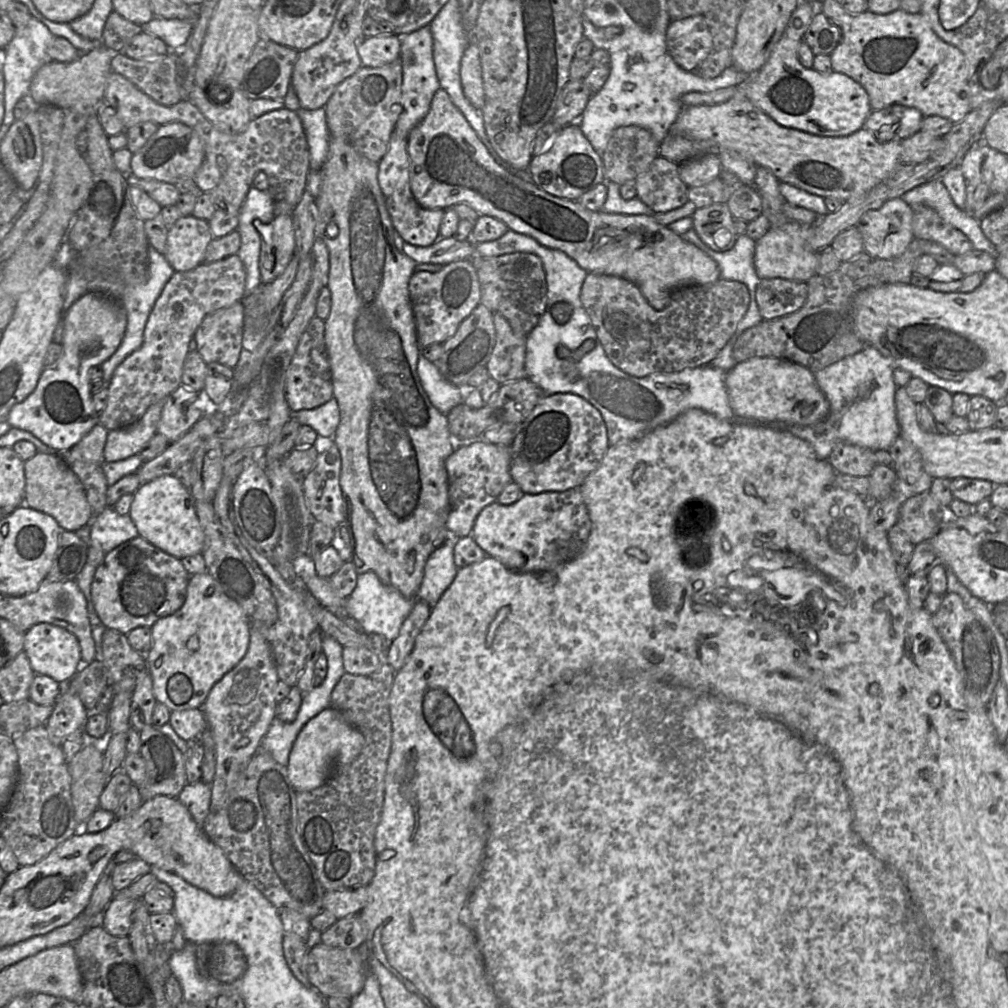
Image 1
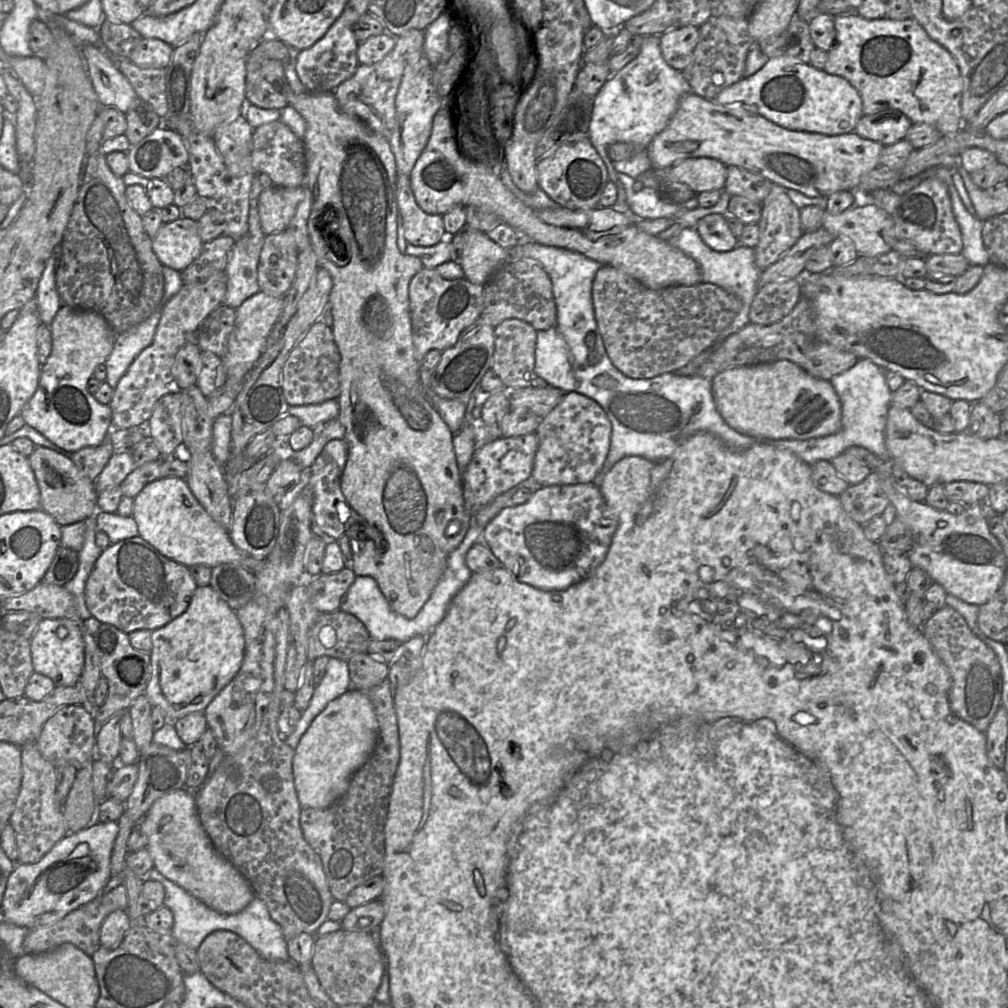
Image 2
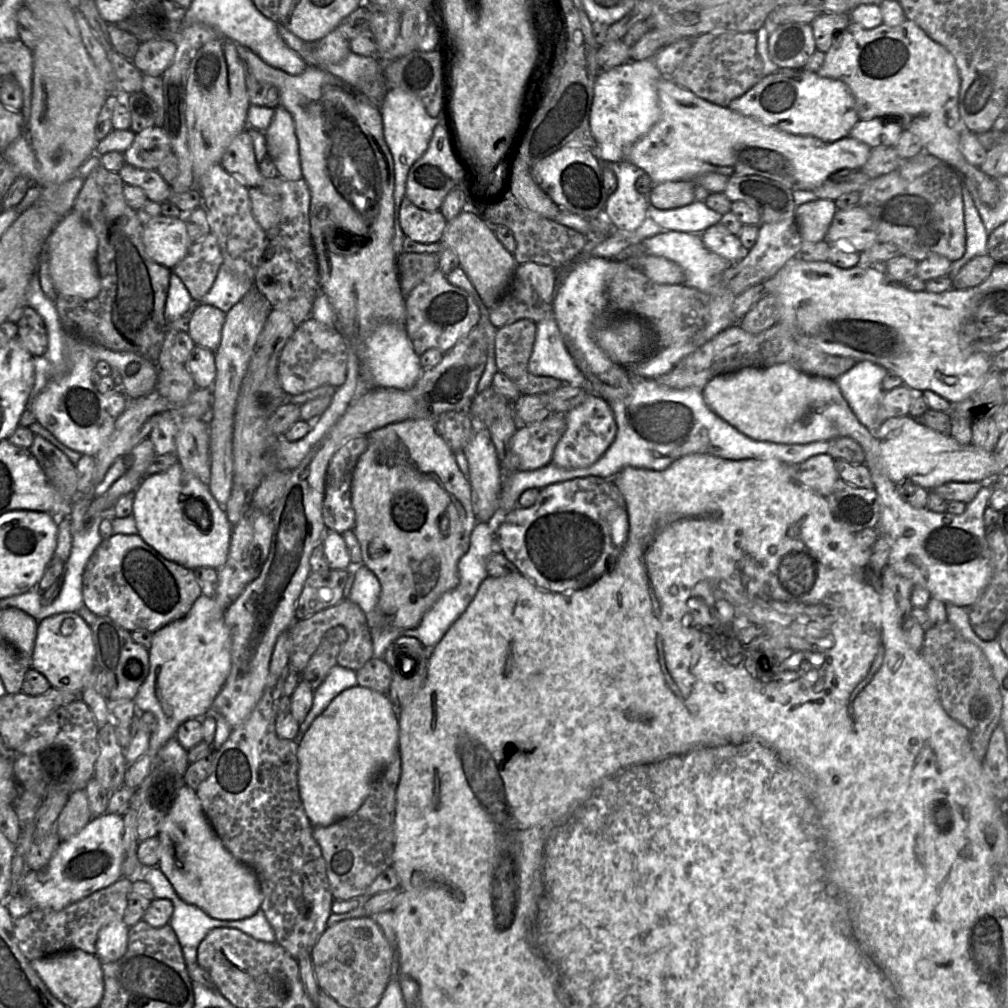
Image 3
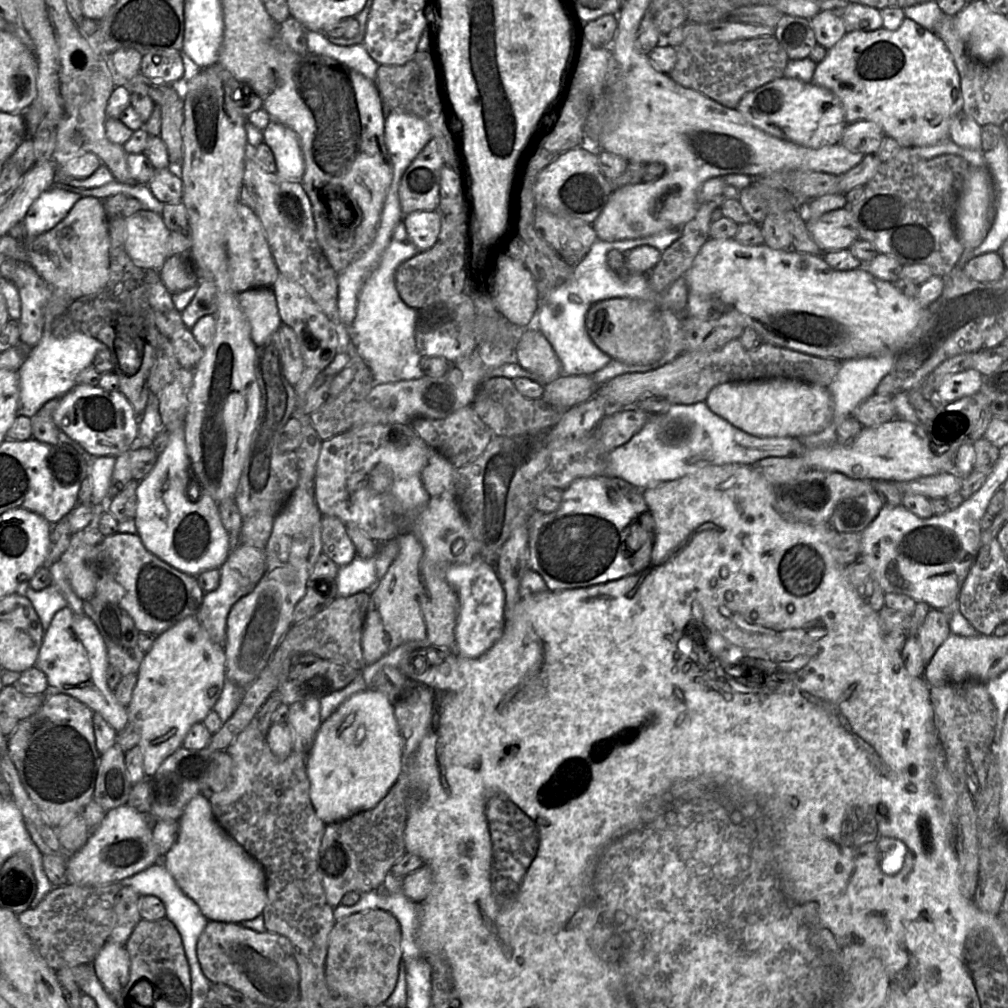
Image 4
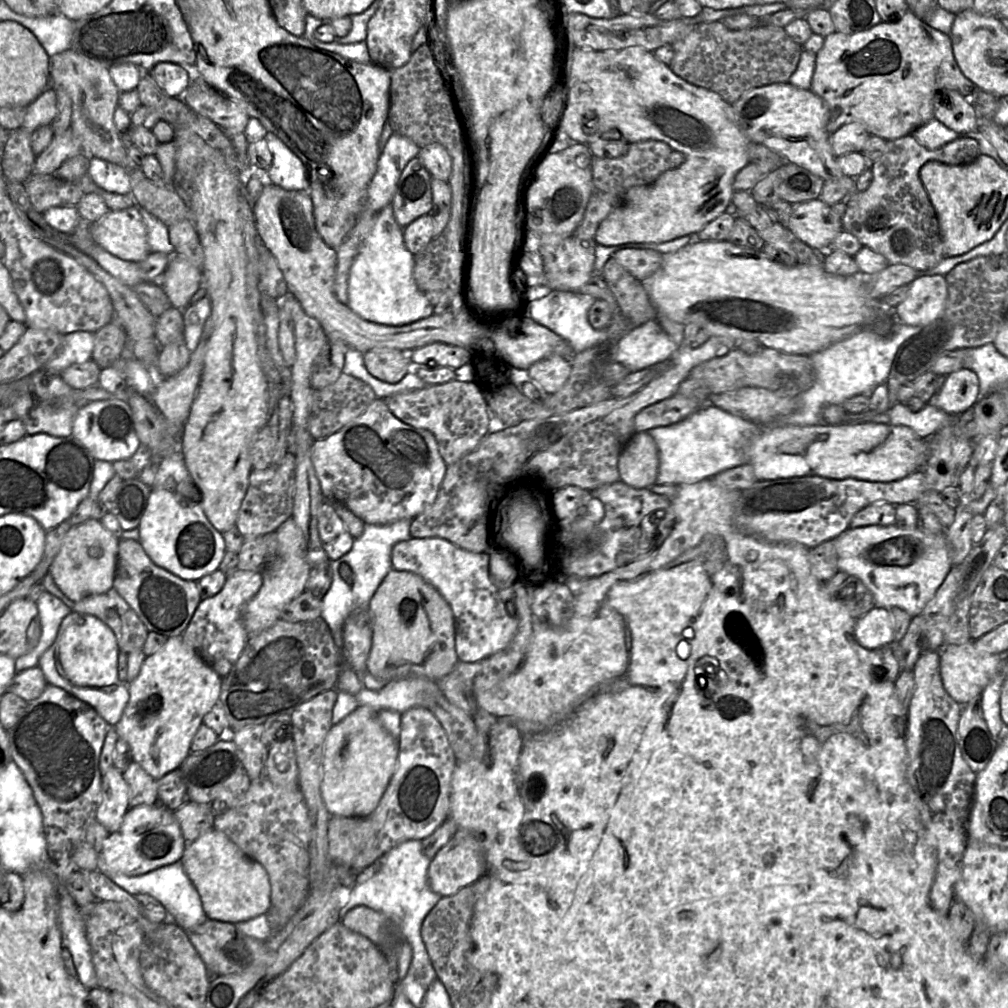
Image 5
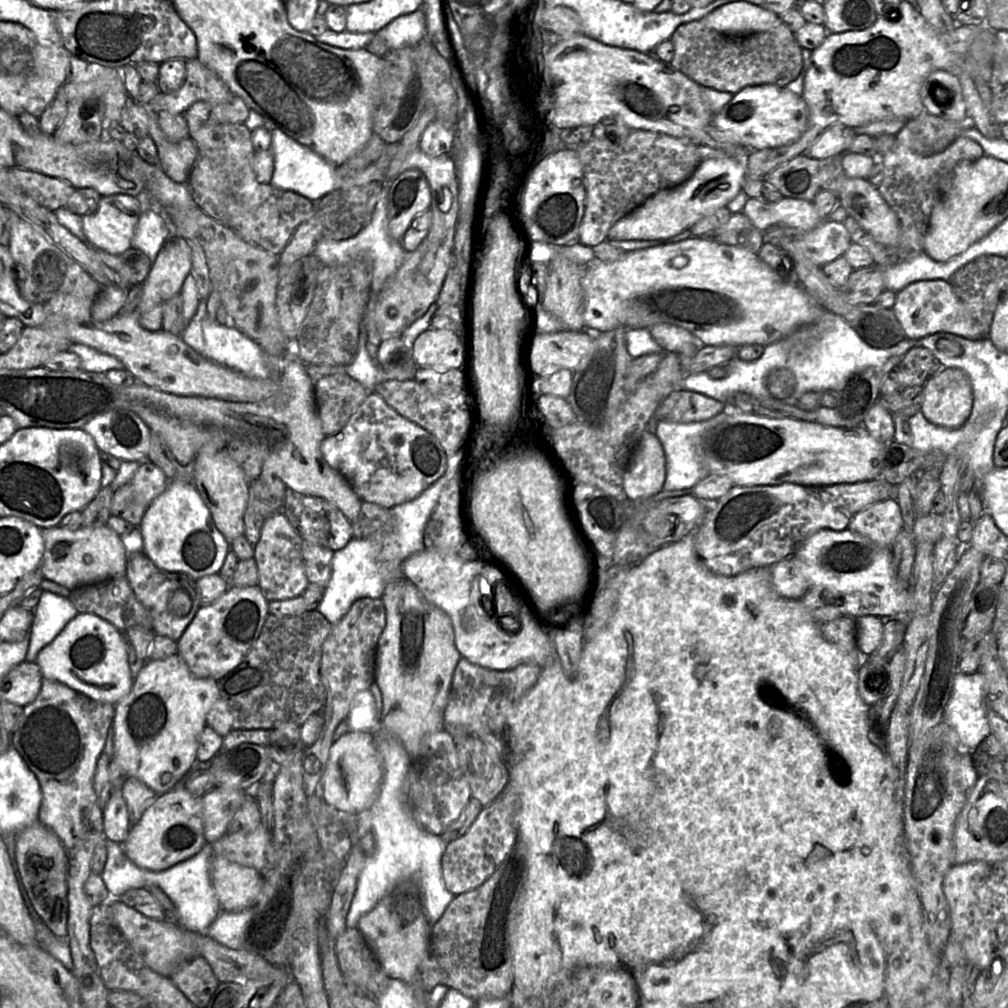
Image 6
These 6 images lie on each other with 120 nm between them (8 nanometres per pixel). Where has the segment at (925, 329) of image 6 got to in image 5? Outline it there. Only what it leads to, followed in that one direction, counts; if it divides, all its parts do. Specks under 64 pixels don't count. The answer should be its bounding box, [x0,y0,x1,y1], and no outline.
[894,274,947,328]

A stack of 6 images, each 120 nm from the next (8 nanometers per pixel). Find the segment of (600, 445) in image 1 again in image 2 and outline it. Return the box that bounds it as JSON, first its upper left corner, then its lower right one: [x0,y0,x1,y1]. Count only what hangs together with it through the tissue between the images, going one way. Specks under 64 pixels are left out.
[531,392,612,488]

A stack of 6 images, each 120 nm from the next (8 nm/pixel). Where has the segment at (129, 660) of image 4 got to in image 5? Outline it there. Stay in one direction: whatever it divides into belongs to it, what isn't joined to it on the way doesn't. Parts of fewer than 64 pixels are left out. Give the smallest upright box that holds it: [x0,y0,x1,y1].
[72,589,149,654]

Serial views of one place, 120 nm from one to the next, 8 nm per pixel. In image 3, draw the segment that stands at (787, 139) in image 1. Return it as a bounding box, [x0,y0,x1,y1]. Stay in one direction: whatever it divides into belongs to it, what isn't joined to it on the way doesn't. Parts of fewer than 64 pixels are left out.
[602,76,873,231]

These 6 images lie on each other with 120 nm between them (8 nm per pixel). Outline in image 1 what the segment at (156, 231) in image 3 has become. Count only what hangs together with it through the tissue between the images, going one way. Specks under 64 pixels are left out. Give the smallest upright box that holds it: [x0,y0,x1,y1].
[164,216,213,271]

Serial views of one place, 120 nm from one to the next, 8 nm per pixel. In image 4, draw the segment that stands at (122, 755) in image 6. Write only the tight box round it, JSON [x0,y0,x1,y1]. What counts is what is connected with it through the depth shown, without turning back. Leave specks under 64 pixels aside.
[127,615,226,777]

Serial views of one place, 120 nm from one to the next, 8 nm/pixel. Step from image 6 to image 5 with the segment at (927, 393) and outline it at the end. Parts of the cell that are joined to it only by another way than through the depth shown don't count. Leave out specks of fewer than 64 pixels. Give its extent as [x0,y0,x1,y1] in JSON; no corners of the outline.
[929,368,978,416]

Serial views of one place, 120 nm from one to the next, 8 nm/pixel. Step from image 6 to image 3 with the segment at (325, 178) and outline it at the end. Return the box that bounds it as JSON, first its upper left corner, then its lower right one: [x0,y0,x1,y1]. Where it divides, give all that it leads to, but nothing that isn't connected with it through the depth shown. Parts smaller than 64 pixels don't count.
[264,106,303,181]

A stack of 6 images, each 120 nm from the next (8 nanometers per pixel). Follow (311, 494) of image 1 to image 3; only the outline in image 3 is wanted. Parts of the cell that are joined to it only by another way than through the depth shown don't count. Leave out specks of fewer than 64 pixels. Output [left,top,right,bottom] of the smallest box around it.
[322,436,367,534]

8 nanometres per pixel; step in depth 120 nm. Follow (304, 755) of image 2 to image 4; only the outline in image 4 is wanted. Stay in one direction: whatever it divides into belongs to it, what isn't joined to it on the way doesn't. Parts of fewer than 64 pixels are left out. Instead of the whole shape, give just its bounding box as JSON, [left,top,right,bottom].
[305,688,404,823]

